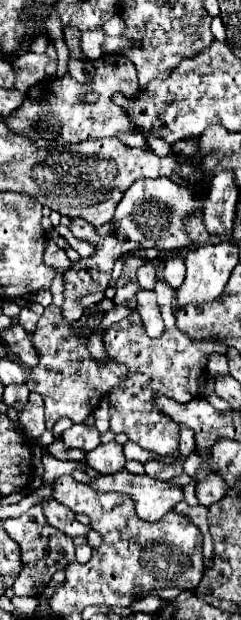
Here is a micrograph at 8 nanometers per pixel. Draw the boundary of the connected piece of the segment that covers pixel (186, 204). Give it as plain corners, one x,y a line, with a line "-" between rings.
158,178
158,180
136,180
134,186
128,188
128,192
124,194
124,198
120,200
118,208
116,208
116,216
112,220
112,232
108,236
100,236
96,232
96,228
92,224
88,224
82,218
76,218
70,222
70,232
78,238
84,240
88,244
94,246
94,254
88,258
80,258
76,262
72,262
72,266
64,272
64,304
62,304
62,314
66,316
66,320
74,322
82,316
84,308
78,304
78,300
86,294
92,292
104,292
108,288
110,282
110,274
112,274
112,266
116,262
116,258
122,258
122,254
136,250
136,248
156,248
160,252
168,252
168,250
178,250
178,248
188,248
192,244
192,240
188,240
188,232
186,232
186,218
194,212
200,210
204,204
204,196
196,196
194,192
190,192
188,188
172,182
170,178

